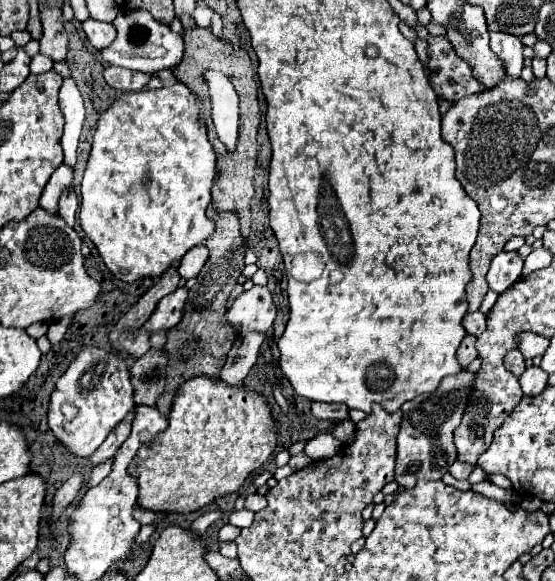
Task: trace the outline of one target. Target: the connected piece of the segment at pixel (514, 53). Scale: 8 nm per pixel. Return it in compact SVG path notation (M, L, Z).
M490 33L490 49L506 63L506 73L512 77L520 77L520 71L524 67L522 57L522 41L520 37L508 35L508 33Z

